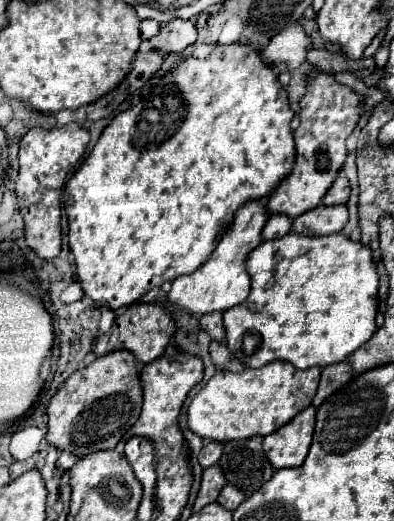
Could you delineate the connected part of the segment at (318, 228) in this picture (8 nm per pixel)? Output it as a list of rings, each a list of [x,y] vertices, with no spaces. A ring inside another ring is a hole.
[[[318,205],[316,209],[296,217],[292,231],[300,235],[310,235],[310,237],[338,233],[348,223],[346,211],[348,211],[346,205],[332,205],[332,207]]]

